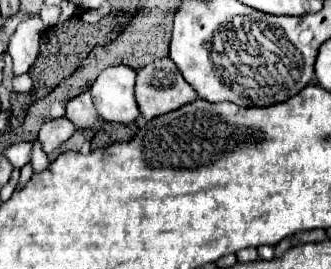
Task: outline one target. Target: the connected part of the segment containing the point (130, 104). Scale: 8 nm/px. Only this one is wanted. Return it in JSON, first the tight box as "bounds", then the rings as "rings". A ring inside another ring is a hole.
{"bounds":[91,66,139,126],"rings":[[[129,66],[105,68],[91,86],[93,104],[99,116],[113,124],[131,126],[139,118],[139,106],[135,100],[135,70]]]}

